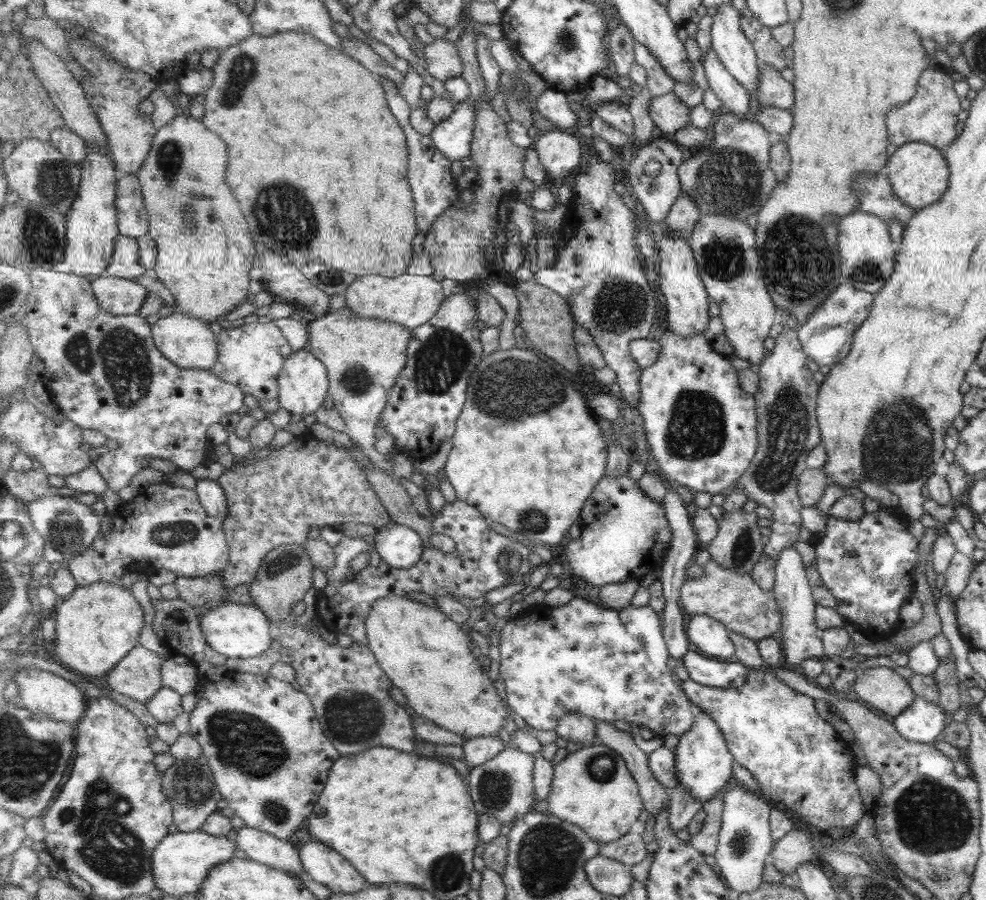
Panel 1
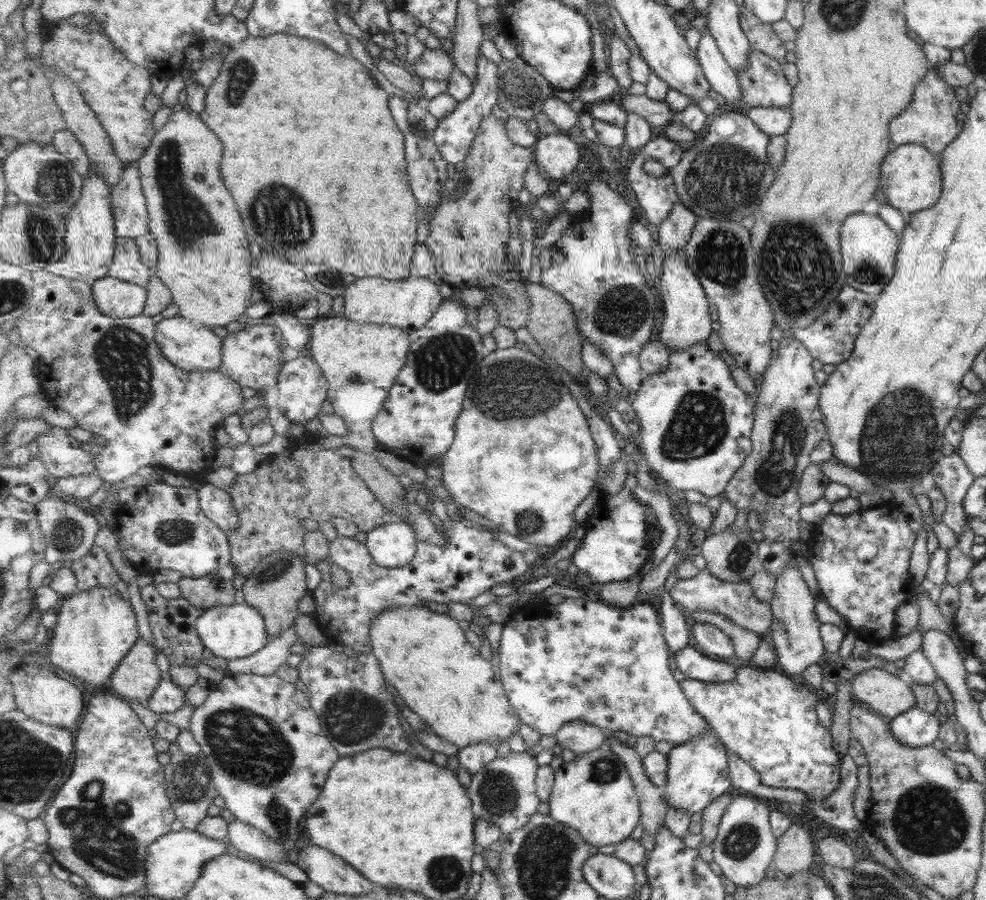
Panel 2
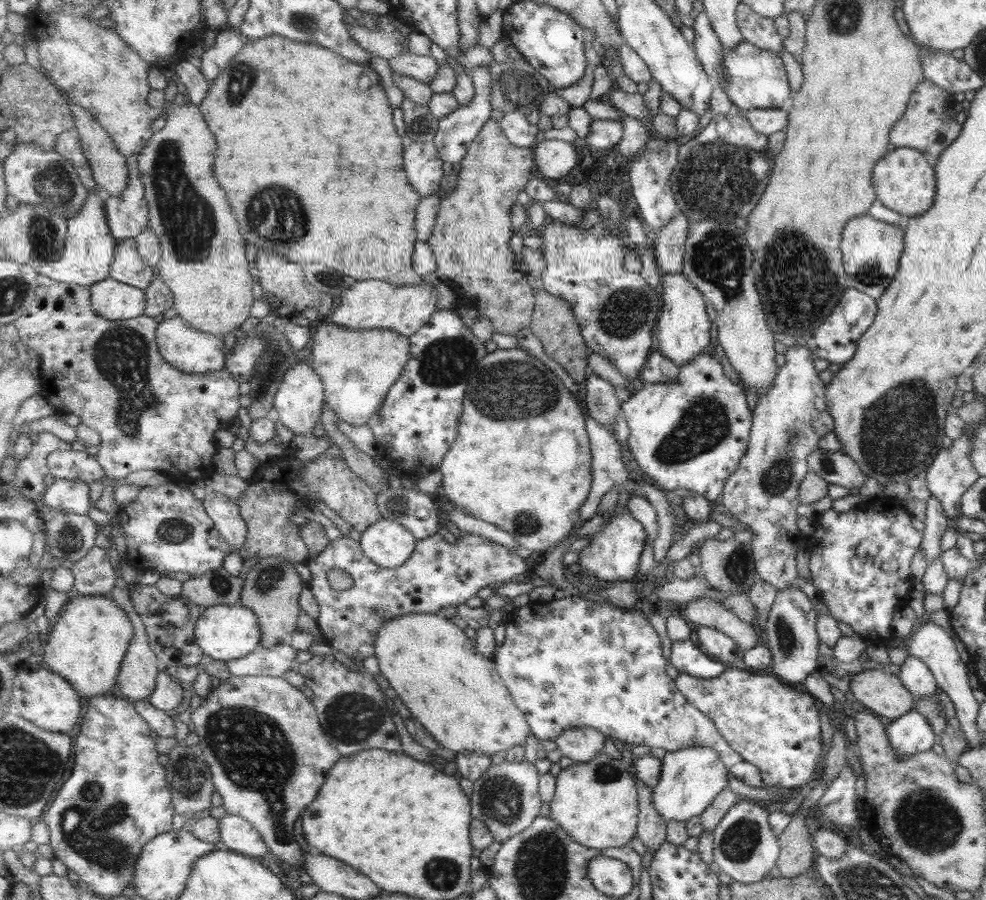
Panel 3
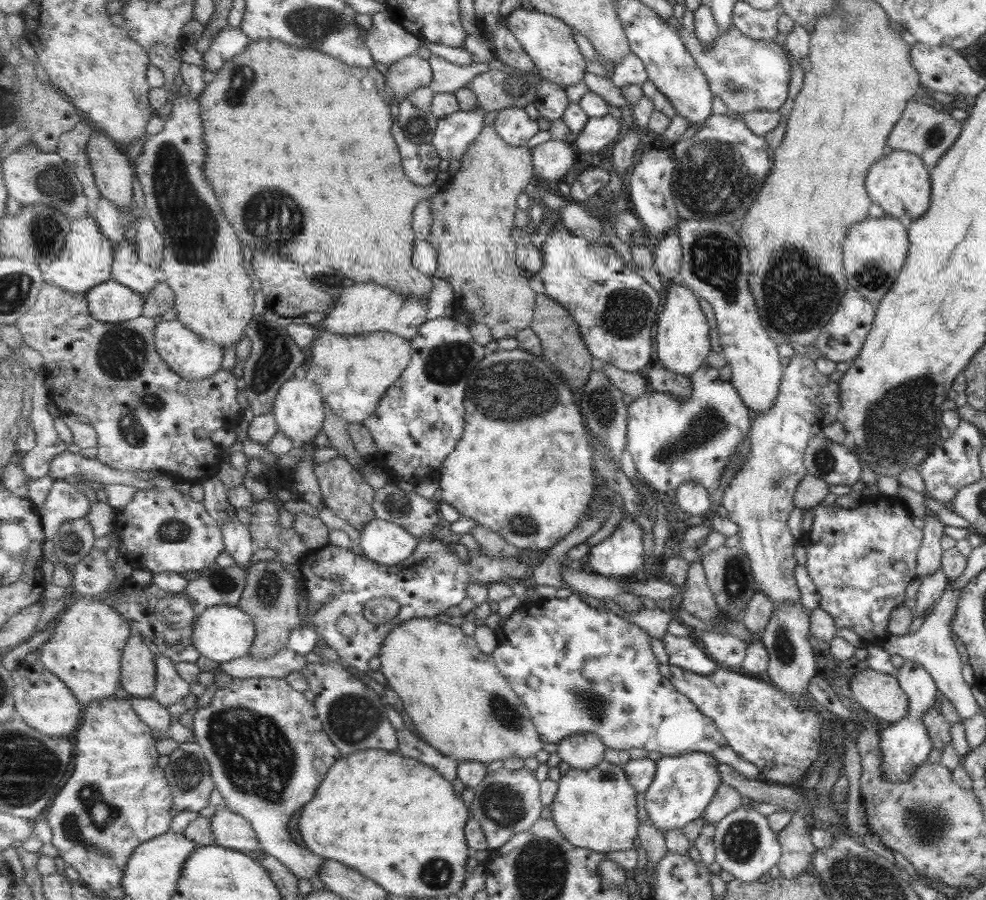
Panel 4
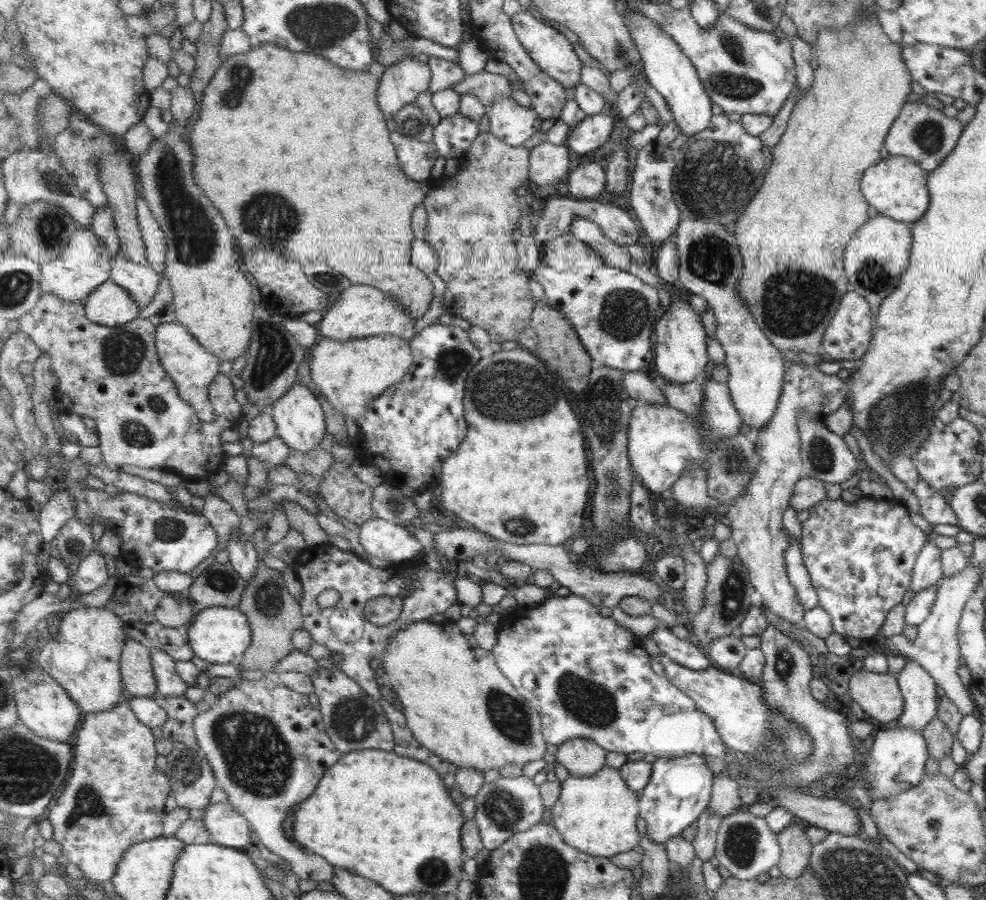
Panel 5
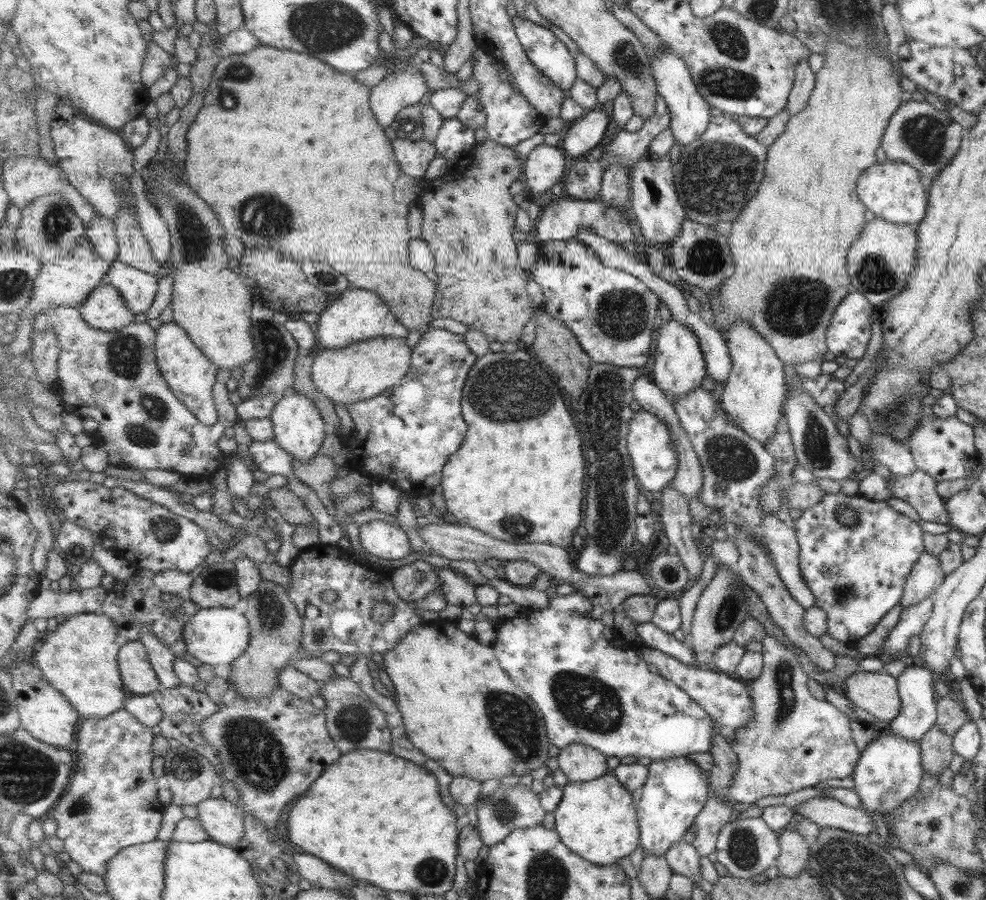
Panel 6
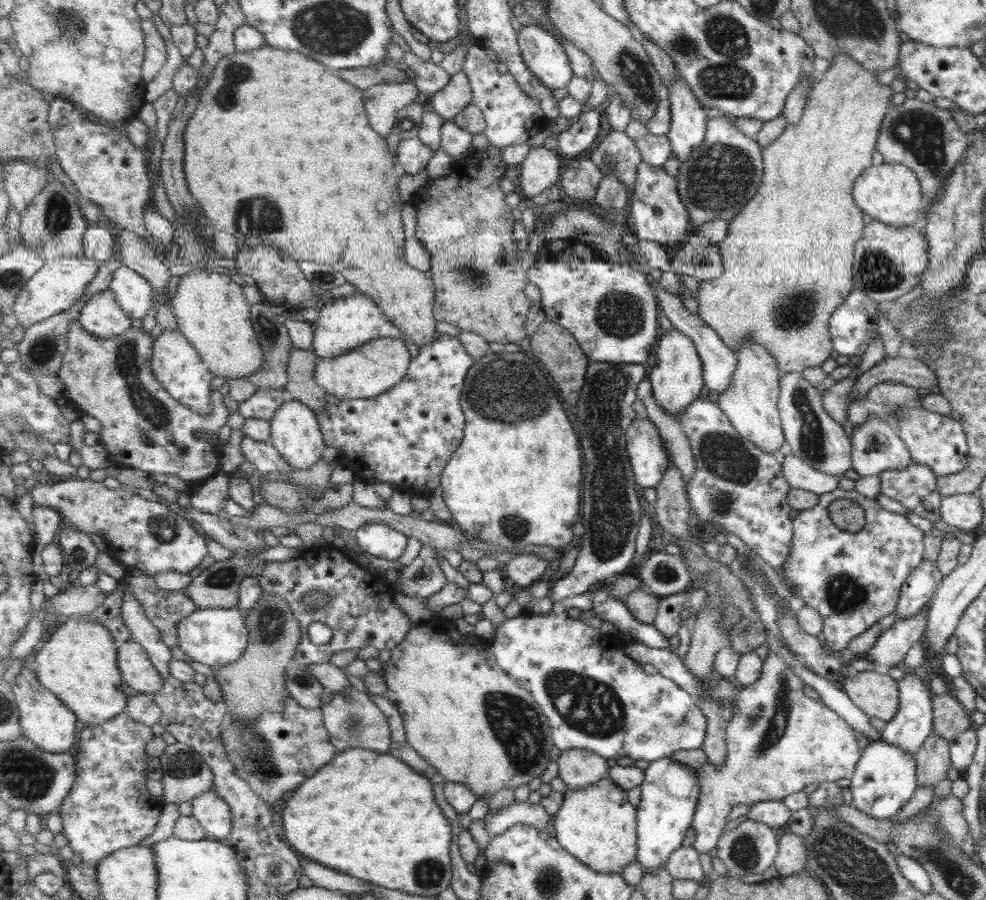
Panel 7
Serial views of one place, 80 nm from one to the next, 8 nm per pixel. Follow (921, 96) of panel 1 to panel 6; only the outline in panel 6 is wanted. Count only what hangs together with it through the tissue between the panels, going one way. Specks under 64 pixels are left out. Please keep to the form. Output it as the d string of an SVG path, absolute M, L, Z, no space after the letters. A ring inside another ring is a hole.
M913 100L901 102L884 129L880 147L887 157L886 160L896 160L912 166L925 184L933 180L953 159L965 132L965 129L951 120L946 111L935 110L926 101Z

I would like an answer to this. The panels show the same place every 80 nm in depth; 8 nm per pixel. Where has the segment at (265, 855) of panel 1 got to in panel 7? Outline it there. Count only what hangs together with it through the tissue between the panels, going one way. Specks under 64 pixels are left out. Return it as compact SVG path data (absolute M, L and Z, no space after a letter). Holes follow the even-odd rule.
M214 791L204 792L191 801L193 816L205 827L209 838L227 839L236 831L235 816L228 801Z

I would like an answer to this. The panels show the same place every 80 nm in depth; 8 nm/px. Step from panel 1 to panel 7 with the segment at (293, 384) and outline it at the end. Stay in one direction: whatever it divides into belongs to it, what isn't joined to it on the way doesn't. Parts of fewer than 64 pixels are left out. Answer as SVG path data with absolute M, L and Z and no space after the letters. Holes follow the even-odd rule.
M289 397L289 400L285 401L285 404L277 410L271 423L271 443L293 468L309 470L321 460L327 444L320 425L320 417L312 408L309 408L309 405Z

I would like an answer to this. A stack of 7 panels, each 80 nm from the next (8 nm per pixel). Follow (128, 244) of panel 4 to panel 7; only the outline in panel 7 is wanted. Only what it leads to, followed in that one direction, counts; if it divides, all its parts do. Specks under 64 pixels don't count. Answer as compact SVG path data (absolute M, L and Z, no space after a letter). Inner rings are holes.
M125 264L115 271L110 289L116 293L121 308L132 318L145 318L153 308L155 296L152 283Z

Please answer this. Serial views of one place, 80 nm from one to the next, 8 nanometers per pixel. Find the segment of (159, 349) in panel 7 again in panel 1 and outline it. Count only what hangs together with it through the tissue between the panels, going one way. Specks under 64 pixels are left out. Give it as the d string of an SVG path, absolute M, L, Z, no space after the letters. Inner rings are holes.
M176 309L171 315L158 319L152 327L157 348L174 364L181 368L201 370L212 370L215 366L220 356L218 334L211 330L209 323Z

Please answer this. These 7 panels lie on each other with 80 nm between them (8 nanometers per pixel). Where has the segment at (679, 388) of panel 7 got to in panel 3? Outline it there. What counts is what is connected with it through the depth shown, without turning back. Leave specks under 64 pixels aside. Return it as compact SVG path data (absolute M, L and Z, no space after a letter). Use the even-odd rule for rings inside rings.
M684 271L664 273L660 289L665 308L662 308L661 320L658 321L657 349L678 366L691 363L711 345L713 324L707 314L704 293L688 279Z

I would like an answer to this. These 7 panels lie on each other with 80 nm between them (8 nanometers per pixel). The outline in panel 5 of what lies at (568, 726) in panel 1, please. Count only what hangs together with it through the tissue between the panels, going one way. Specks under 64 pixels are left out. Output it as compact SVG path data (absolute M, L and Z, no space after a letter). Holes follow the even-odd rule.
M580 737L558 746L555 755L570 776L595 776L605 766L607 751L596 740Z

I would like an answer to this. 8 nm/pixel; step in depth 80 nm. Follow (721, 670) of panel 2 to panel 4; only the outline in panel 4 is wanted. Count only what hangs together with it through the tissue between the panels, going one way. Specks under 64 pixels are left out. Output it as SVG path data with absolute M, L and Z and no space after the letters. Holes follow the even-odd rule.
M667 632L661 641L664 643L671 665L700 675L711 674L721 666L706 651L701 650L690 637L678 637Z

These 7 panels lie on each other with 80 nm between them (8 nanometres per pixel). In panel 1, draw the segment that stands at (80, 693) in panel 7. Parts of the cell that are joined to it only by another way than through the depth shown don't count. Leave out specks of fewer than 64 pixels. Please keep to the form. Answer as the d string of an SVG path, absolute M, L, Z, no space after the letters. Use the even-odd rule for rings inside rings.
M96 583L87 587L78 587L77 591L68 600L61 601L57 607L55 653L61 665L69 670L81 673L84 677L106 677L125 656L139 644L139 635L145 626L145 612L131 590L125 590L121 584Z

